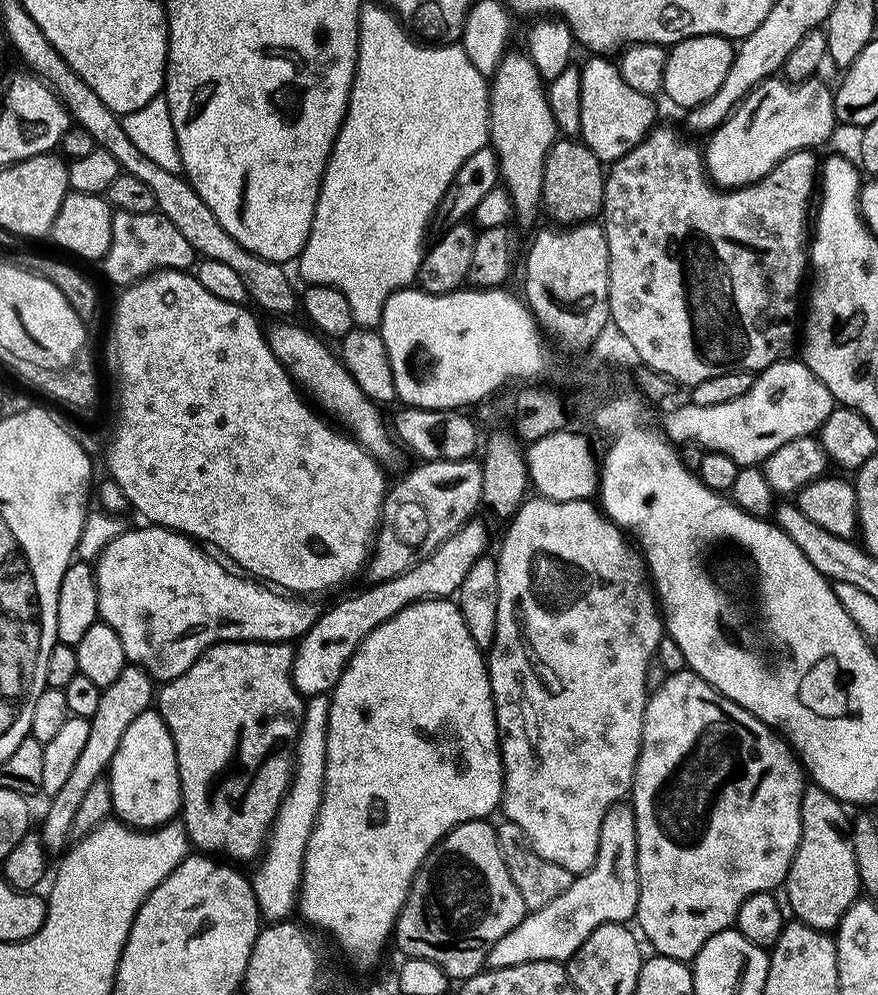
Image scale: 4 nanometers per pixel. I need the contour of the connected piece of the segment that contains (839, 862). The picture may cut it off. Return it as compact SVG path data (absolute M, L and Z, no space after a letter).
M812 786L805 791L800 848L786 881L786 904L791 915L793 912L799 923L829 934L839 929L844 915L862 896L862 870L856 861L856 848L848 837L848 812L849 809L826 790Z

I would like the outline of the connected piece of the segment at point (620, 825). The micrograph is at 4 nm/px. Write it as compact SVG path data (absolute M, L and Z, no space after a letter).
M621 802L608 811L602 822L600 849L592 869L585 876L575 877L570 890L566 890L562 898L554 898L550 906L531 913L519 926L510 930L510 934L506 934L506 938L490 950L487 967L513 968L526 966L530 962L568 962L599 927L627 925L635 921L640 901L637 862L636 810L631 803Z

